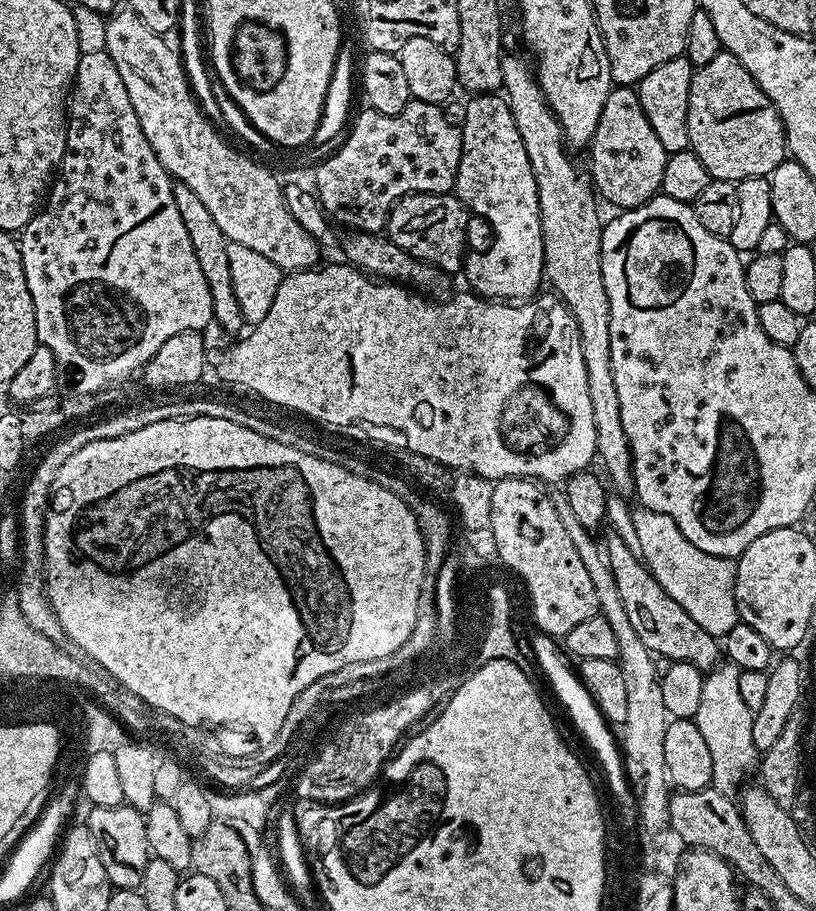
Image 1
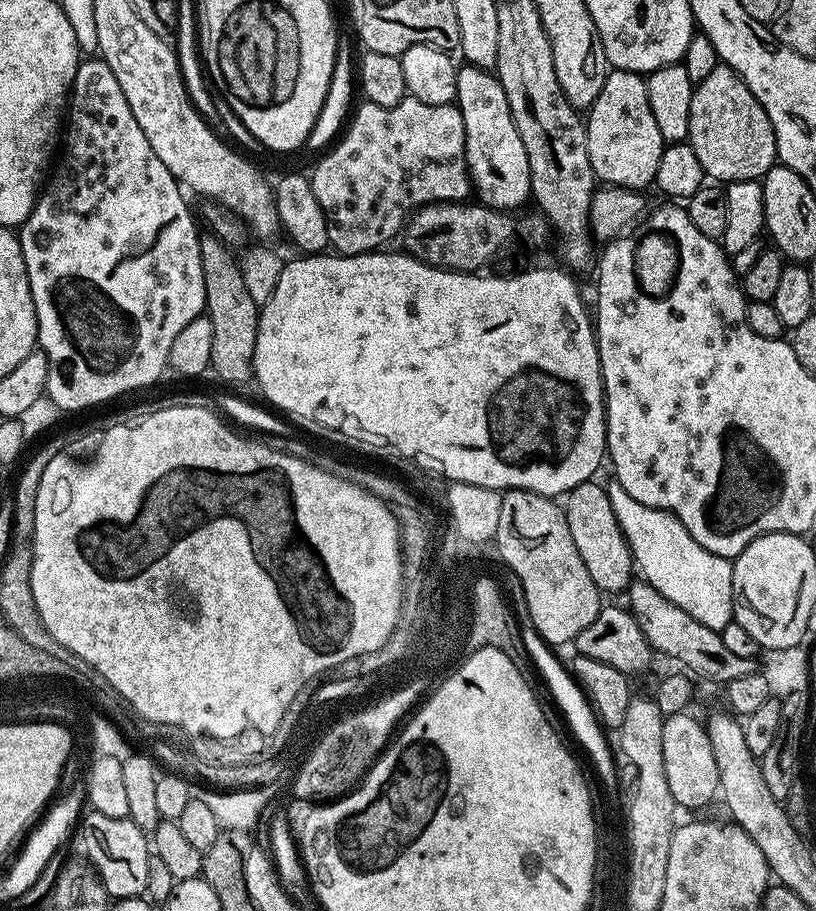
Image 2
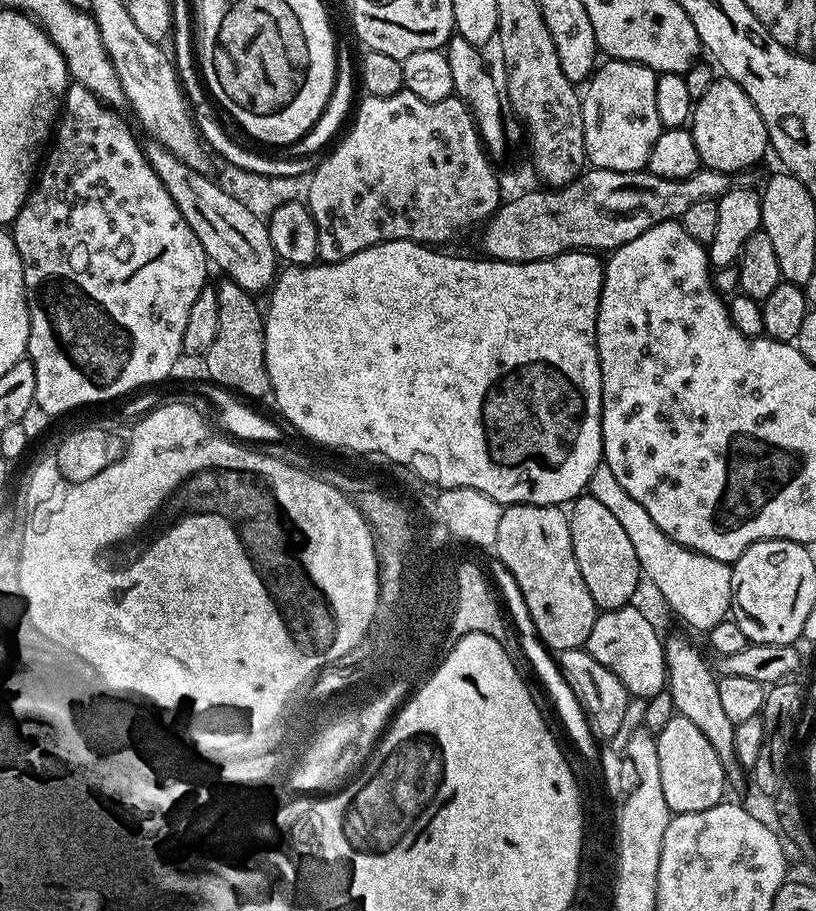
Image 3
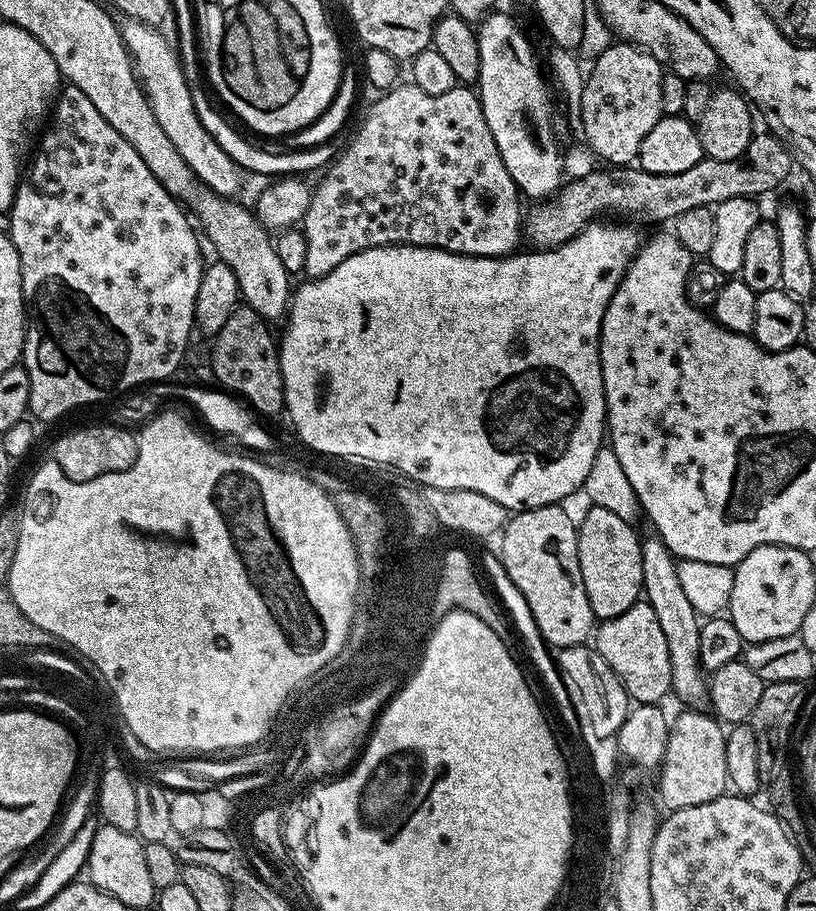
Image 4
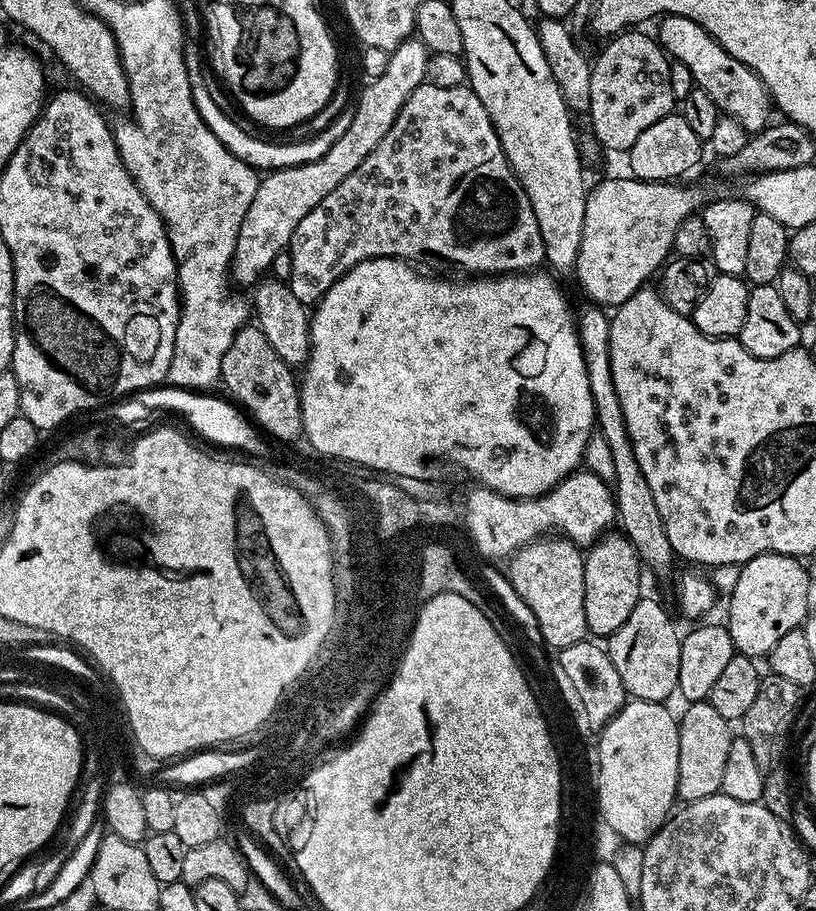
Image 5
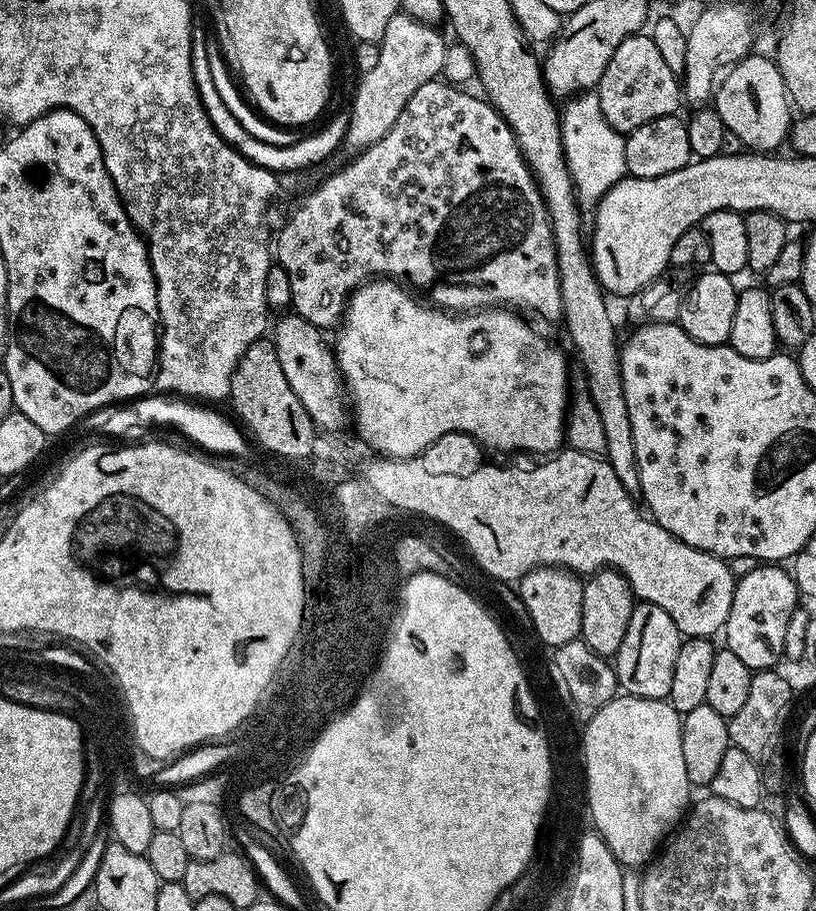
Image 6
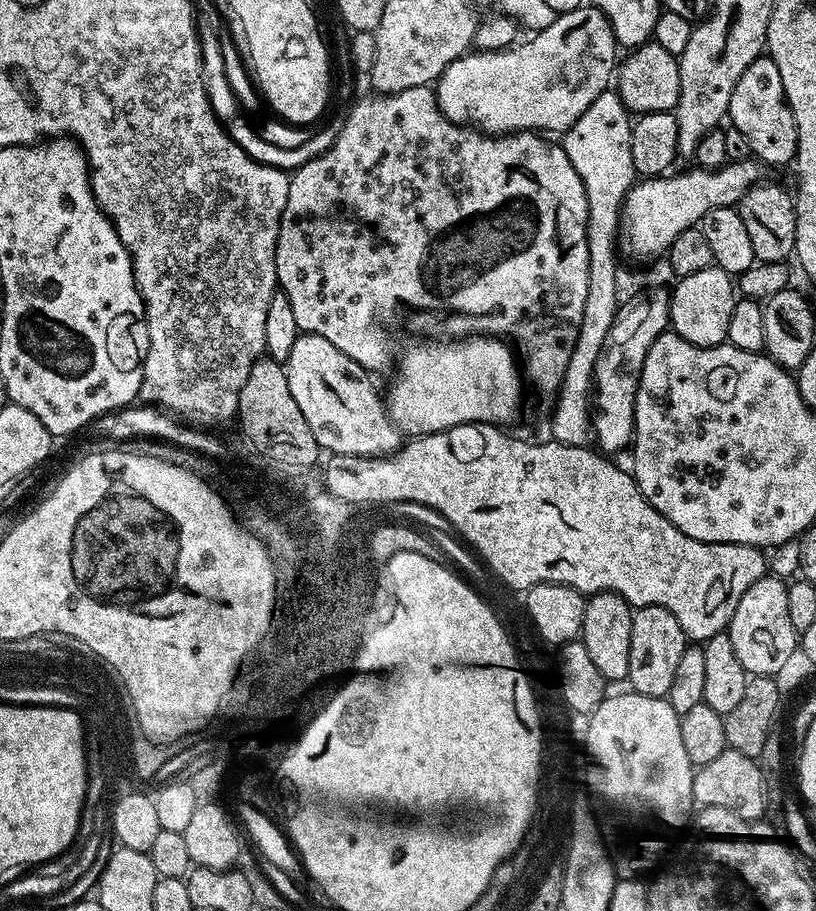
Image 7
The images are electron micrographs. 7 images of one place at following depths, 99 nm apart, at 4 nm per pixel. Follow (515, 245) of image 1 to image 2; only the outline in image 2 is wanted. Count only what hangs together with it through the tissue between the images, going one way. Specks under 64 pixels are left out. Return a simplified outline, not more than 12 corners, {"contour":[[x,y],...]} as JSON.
{"contour":[[456,70],[468,179],[512,212],[532,195],[530,158],[502,82]]}

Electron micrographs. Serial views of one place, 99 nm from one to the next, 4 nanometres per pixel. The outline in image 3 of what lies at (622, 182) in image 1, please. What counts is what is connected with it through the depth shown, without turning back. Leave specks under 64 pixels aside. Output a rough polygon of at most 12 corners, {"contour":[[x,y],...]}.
{"contour":[[611,58],[580,101],[586,160],[647,169],[657,75]]}

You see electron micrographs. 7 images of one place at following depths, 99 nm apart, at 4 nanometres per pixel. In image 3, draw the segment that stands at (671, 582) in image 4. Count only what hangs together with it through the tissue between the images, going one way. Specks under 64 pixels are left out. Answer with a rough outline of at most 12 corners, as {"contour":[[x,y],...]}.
{"contour":[[676,632],[664,640],[666,691],[725,762],[735,730],[718,676]]}

